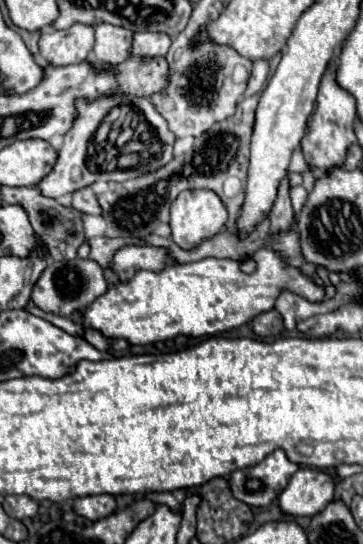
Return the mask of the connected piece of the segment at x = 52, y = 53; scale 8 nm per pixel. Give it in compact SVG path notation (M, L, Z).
M73 24L67 30L43 30L39 38L41 56L55 66L69 66L83 62L95 42L95 30L87 24Z

